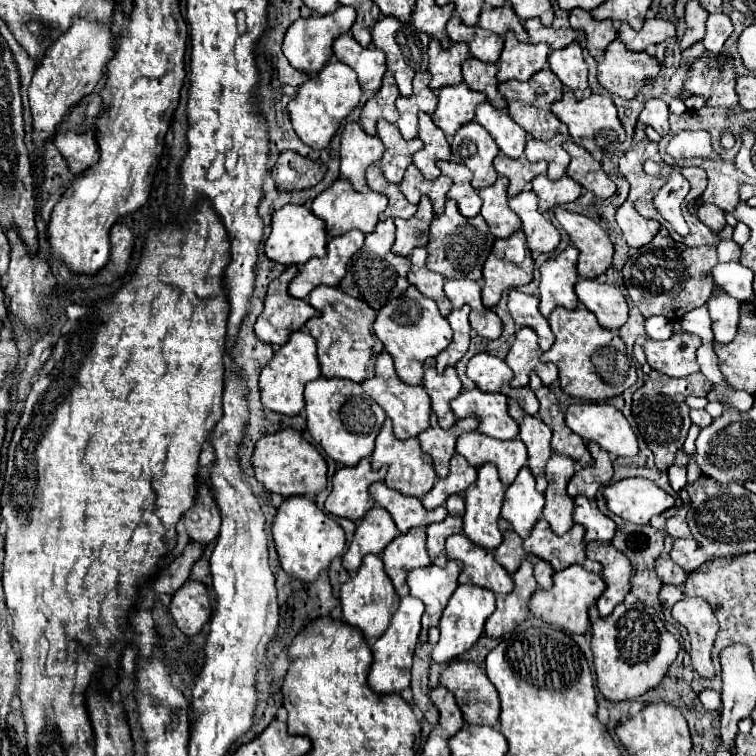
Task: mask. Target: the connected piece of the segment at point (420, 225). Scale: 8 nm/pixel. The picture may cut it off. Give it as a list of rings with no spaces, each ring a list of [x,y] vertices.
[[[423,197],[417,205],[417,213],[411,219],[395,219],[397,235],[393,243],[393,253],[407,257],[415,247],[425,247],[429,241],[429,225],[433,219],[431,201]]]

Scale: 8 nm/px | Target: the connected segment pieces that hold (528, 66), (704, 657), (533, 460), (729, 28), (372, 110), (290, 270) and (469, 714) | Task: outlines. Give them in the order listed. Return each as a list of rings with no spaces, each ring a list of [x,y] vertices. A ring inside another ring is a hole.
[[[515,33],[505,35],[505,49],[497,63],[499,81],[527,81],[533,73],[541,71],[547,63],[549,47],[545,43],[519,43]]]
[[[675,603],[671,609],[671,615],[689,633],[691,663],[695,671],[701,677],[711,679],[715,675],[713,661],[711,661],[711,649],[715,643],[715,635],[719,631],[719,625],[717,625],[717,619],[711,607],[707,607],[707,603],[697,603],[695,611],[691,611],[689,615],[689,603]]]
[[[509,401],[509,415],[517,421],[521,433],[519,439],[527,445],[529,449],[529,469],[535,475],[537,481],[537,491],[545,493],[547,489],[547,479],[545,479],[545,465],[547,459],[551,457],[551,429],[537,417],[537,415],[527,415],[517,401]]]
[[[723,13],[709,15],[707,33],[705,33],[705,39],[703,39],[703,45],[705,45],[707,53],[713,55],[713,57],[719,55],[725,39],[731,33],[733,33],[733,25],[731,25],[731,19],[727,19],[727,15],[723,15]]]
[[[385,73],[383,77],[383,87],[363,105],[361,111],[361,127],[363,131],[367,131],[367,135],[375,135],[377,129],[377,121],[379,119],[387,119],[391,123],[397,121],[397,109],[395,109],[395,99],[399,97],[399,89],[397,83],[393,79],[391,73]]]
[[[287,267],[277,279],[271,281],[263,301],[263,313],[255,323],[255,335],[269,345],[285,345],[293,331],[299,331],[307,319],[315,315],[315,309],[289,295],[287,285],[297,275],[297,267]]]
[[[473,661],[449,663],[439,675],[439,683],[455,695],[463,719],[469,725],[499,725],[497,689]]]

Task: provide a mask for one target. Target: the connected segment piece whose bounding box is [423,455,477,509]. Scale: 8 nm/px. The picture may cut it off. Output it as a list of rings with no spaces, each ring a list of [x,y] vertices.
[[[453,455],[449,475],[445,479],[437,479],[433,489],[423,497],[423,507],[425,509],[435,509],[445,503],[449,495],[463,495],[465,489],[475,483],[477,479],[477,469],[471,467],[461,455]]]

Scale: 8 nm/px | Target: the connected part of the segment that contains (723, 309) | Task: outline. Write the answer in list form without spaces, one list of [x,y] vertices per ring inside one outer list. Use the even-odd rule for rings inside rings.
[[[722,293],[707,301],[711,315],[711,329],[715,343],[729,343],[736,336],[740,318],[740,303],[733,297]]]

